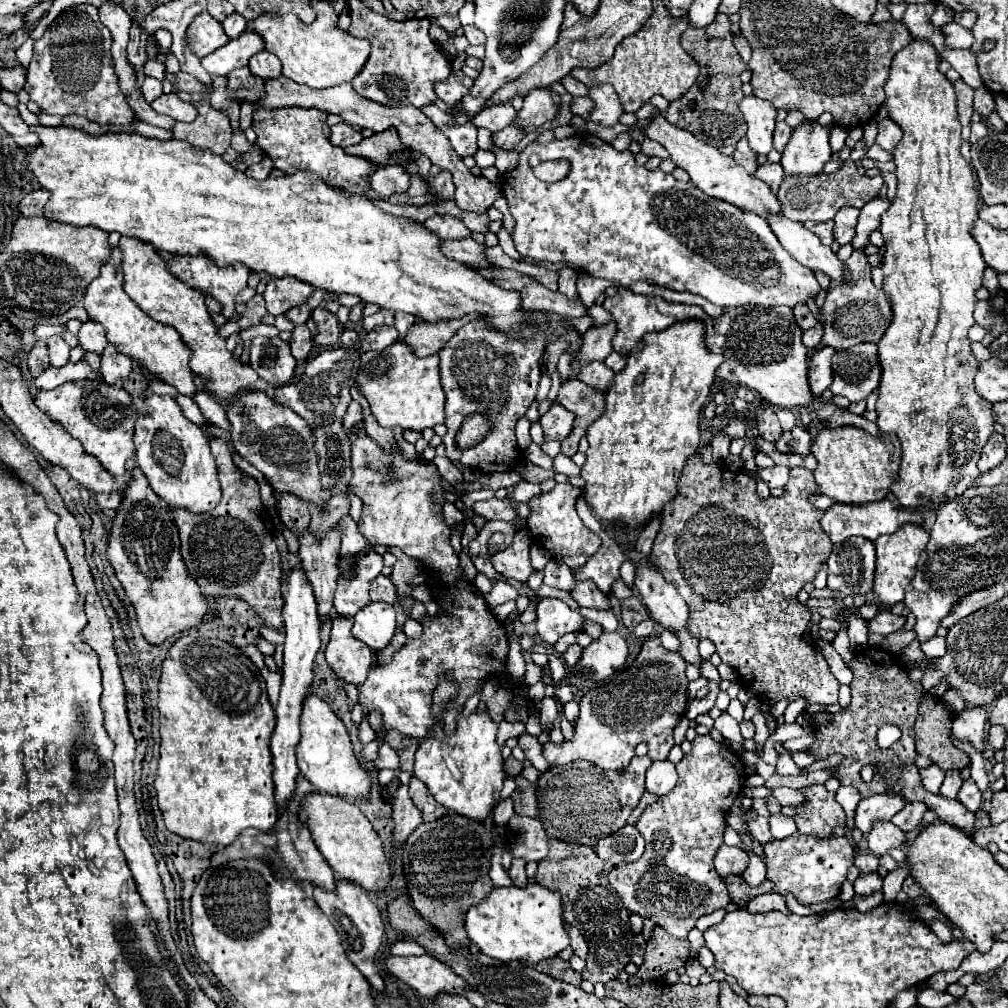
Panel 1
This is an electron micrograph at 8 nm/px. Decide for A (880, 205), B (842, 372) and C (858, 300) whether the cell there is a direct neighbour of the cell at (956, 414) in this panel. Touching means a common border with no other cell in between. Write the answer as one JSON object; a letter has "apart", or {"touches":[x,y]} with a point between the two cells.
{"A":{"touches":[881,215]},"B":{"touches":[879,365]},"C":{"touches":[890,313]}}

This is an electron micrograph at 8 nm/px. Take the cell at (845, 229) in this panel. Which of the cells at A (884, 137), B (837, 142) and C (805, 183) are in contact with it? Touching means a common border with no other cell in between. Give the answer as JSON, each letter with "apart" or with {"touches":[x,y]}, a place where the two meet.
{"A":"apart","B":"apart","C":{"touches":[845,206]}}

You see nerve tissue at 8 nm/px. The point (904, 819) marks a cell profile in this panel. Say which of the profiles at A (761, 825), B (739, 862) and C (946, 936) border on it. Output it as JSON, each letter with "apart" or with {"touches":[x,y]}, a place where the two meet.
{"A":"apart","B":"apart","C":"apart"}

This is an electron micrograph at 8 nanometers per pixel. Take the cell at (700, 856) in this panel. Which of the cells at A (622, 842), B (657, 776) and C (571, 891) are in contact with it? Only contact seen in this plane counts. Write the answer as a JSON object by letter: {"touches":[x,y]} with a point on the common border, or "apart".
{"A":{"touches":[641,854]},"B":{"touches":[675,784]},"C":{"touches":[615,890]}}

